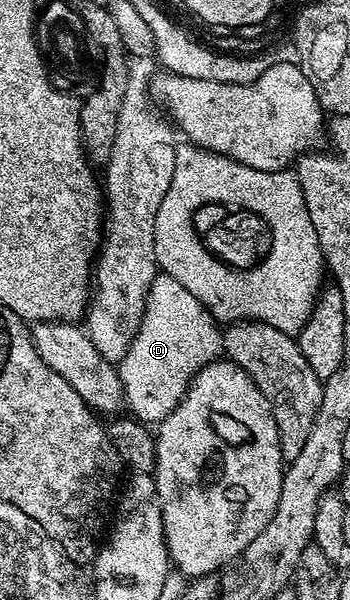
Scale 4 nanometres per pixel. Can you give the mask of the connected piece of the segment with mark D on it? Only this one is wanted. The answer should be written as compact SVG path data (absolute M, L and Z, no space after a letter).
M159 273L151 281L139 329L119 364L132 418L146 425L160 424L179 405L194 375L222 351L223 331L218 320L175 277Z

